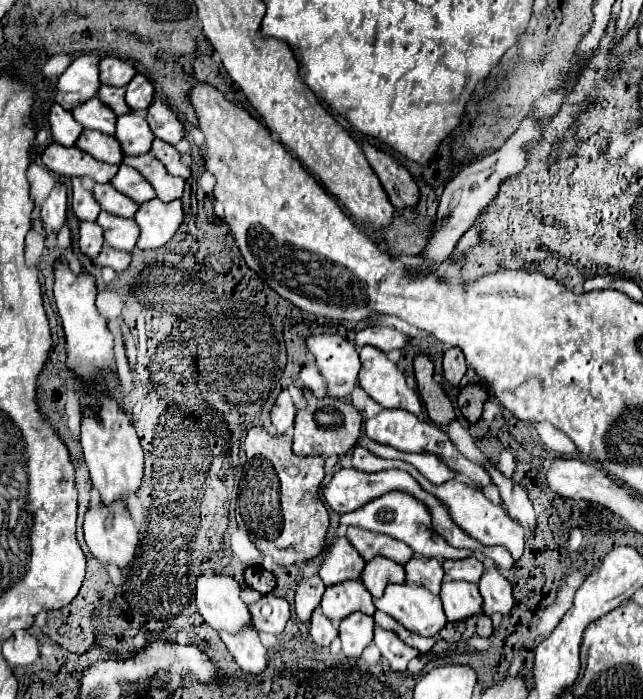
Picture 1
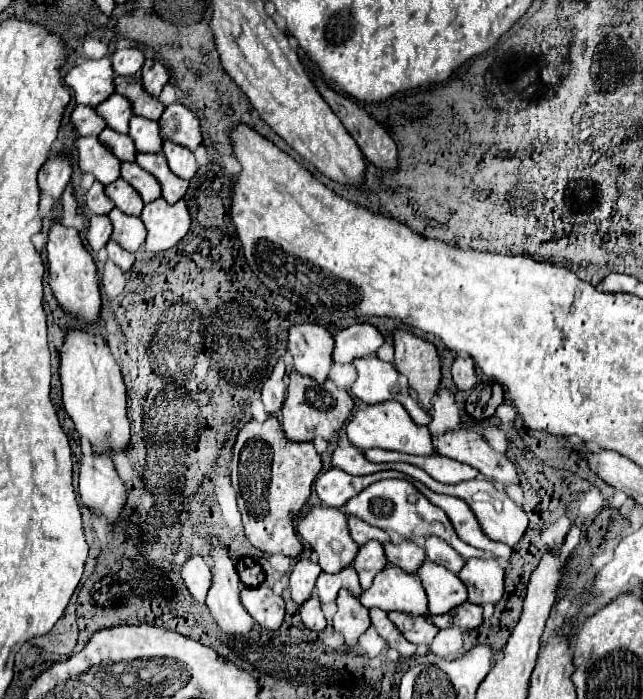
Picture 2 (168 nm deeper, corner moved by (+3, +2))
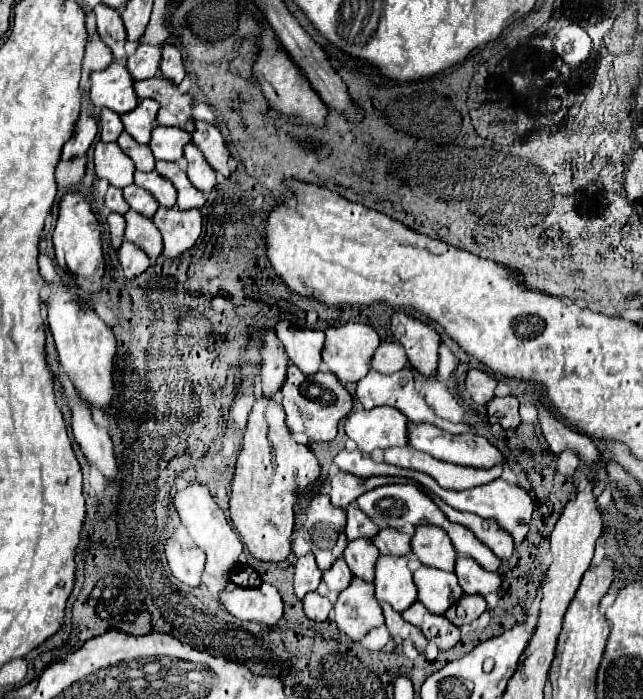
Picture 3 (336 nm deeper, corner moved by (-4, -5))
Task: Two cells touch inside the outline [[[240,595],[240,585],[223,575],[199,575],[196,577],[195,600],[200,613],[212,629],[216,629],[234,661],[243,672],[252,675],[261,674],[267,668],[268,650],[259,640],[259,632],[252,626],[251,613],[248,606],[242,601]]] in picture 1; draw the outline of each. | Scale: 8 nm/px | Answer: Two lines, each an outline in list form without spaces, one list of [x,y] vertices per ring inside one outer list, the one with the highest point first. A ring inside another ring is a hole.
[[[223,575],[196,577],[195,600],[200,613],[212,629],[238,633],[252,624],[248,606],[242,601],[240,585]]]
[[[252,624],[244,626],[243,630],[239,630],[238,633],[229,633],[228,631],[222,630],[218,631],[221,642],[226,645],[227,650],[229,650],[229,653],[232,655],[234,661],[237,662],[240,669],[243,670],[243,672],[245,671],[255,676],[261,674],[261,672],[267,668],[268,664],[268,650],[259,640],[259,634],[260,633],[255,630]]]

